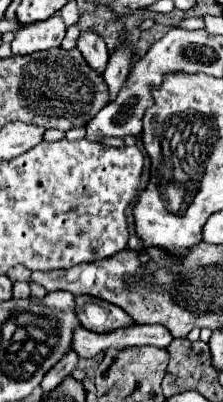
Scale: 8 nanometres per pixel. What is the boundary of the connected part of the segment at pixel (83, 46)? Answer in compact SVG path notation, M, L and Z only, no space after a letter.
M85 32L79 40L77 40L77 48L83 54L83 60L95 68L95 70L105 70L109 54L107 54L107 46L103 42L103 38L99 38L93 32Z

